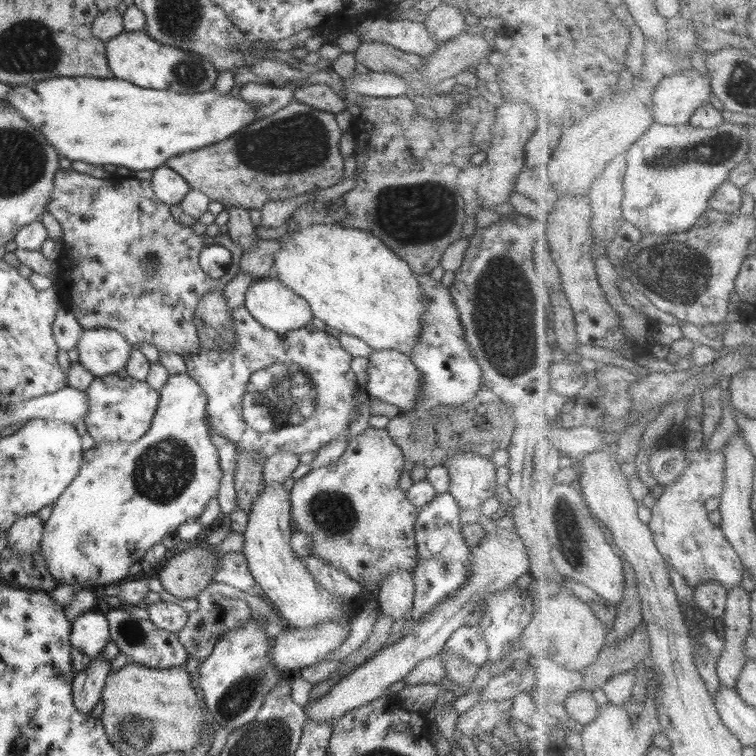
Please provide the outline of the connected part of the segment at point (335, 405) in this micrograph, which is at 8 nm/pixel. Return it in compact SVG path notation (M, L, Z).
M244 305L232 310L232 323L234 338L233 341L228 342L224 348L220 350L201 349L197 354L183 357L187 365L186 374L194 378L193 380L206 394L208 402L206 423L208 423L211 432L215 430L222 436L230 439L236 446L238 452L242 449L247 456L265 460L265 458L272 457L272 454L276 452L296 452L299 455L311 452L316 453L322 447L325 447L328 443L338 438L338 435L340 435L344 429L350 428L350 422L352 422L354 415L356 415L355 408L358 408L353 402L353 397L358 386L356 376L351 370L352 357L344 348L341 348L338 338L334 338L334 336L327 334L324 330L318 330L318 328L311 325L297 330L290 330L282 335L277 334L272 330L266 329L260 322L257 322Z

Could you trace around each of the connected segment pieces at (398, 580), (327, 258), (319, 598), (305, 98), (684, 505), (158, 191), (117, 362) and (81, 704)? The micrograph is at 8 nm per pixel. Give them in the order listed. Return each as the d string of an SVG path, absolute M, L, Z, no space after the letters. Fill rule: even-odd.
M394 570L379 585L377 595L379 610L396 622L408 615L413 608L415 591L410 570Z
M296 225L274 255L271 278L278 278L284 286L308 301L312 314L326 325L360 338L373 350L396 350L411 356L422 329L421 316L426 311L418 274L390 247L365 230L340 225Z
M284 483L265 485L262 493L254 498L252 511L247 514L248 523L243 532L244 544L241 551L246 557L250 574L272 601L280 616L284 617L289 628L306 629L324 621L338 621L350 630L351 613L339 608L338 598L314 580L304 560L290 546L294 529L289 498L290 493Z
M324 83L295 87L292 100L304 103L319 111L330 111L334 114L340 114L347 108L344 99L332 91L330 85Z
M729 440L717 450L708 452L707 449L694 450L687 455L687 467L679 474L677 481L665 487L663 495L656 500L652 508L652 520L649 525L655 534L655 539L659 549L665 559L678 569L687 579L690 586L698 588L706 582L716 581L726 588L736 588L744 580L745 564L736 550L736 547L726 536L725 530L718 523L711 519L711 512L706 508L706 502L710 498L719 497L726 493L727 480L727 457L726 449L730 445Z
M168 165L160 166L153 171L150 184L158 200L171 206L179 205L191 186Z
M84 329L77 342L79 364L94 377L122 371L129 362L133 347L116 330Z
M100 654L92 658L87 667L78 671L72 680L74 705L80 712L91 714L99 700L102 700L102 688L110 672L111 663Z

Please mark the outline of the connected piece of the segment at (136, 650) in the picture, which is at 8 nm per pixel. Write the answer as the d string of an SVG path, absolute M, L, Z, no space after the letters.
M119 604L106 614L106 618L109 622L110 640L115 642L134 664L142 664L148 668L174 668L186 664L189 652L178 640L177 634L158 628L150 619L138 619L132 616Z

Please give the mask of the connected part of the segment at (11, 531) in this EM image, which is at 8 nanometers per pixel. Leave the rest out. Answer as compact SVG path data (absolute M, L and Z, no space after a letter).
M36 513L18 517L18 520L7 530L6 547L18 555L36 553L40 550L44 532L44 523Z

